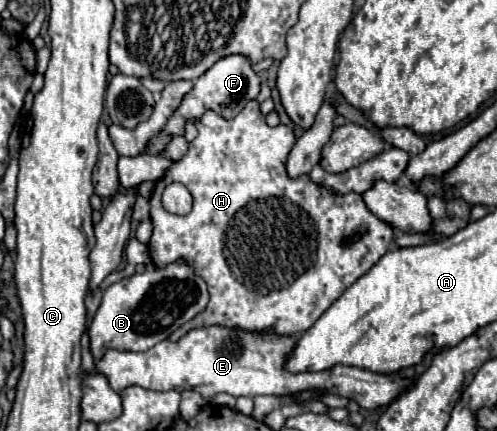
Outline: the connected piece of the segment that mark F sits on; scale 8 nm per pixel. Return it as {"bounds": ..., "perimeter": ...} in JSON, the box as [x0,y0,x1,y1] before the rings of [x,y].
{"bounds":[143,55,261,155],"perimeter":[[[243,55],[221,57],[211,69],[207,69],[207,73],[203,73],[203,75],[195,81],[193,89],[183,97],[181,105],[179,105],[179,107],[173,111],[173,115],[167,119],[165,127],[163,127],[159,133],[155,133],[155,135],[147,141],[143,153],[145,153],[145,155],[163,155],[163,151],[165,151],[165,147],[167,147],[167,141],[171,141],[171,137],[185,135],[185,125],[187,125],[187,121],[197,123],[199,117],[203,117],[205,111],[215,111],[215,113],[217,113],[219,117],[223,117],[223,119],[233,119],[235,115],[239,115],[239,113],[245,109],[247,101],[257,99],[259,91],[261,91],[261,77],[259,77],[259,73],[253,71],[253,63],[247,61],[247,57],[243,57]]]}

